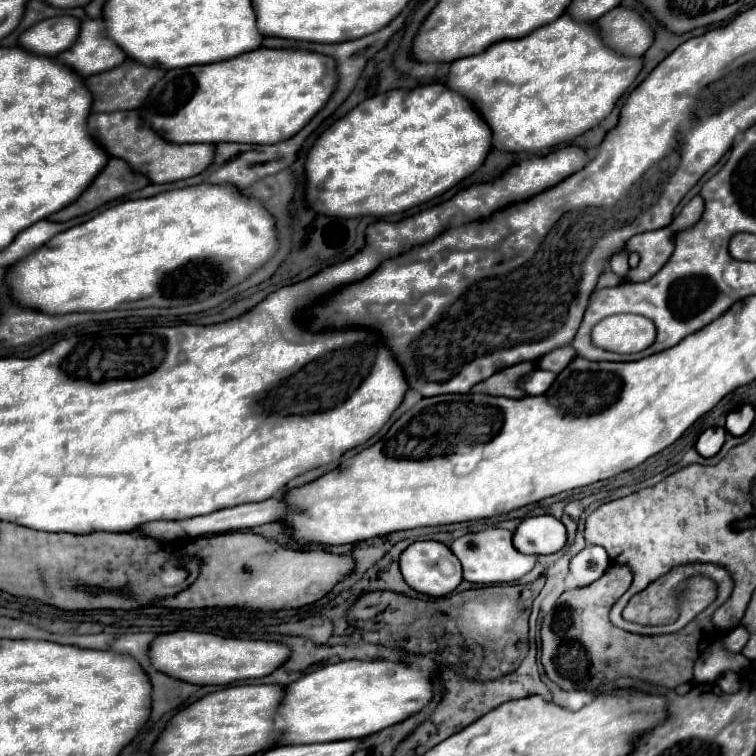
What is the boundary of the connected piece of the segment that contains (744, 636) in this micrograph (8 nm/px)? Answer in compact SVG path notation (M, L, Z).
M738 625L738 627L734 627L734 629L728 631L728 635L726 635L726 639L724 639L724 645L726 645L726 649L730 649L732 653L740 653L742 647L746 645L748 637L750 637L748 629L742 627L742 625Z

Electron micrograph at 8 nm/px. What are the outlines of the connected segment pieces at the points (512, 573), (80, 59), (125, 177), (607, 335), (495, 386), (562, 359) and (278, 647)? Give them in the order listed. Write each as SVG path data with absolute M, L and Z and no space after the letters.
M498 526L462 535L450 545L450 549L464 567L464 579L480 585L518 581L522 575L532 571L536 563L536 555L522 555L520 551L516 551L512 545L512 533Z
M86 19L80 25L76 43L56 59L86 79L118 67L126 55L116 43L106 39L100 19Z
M108 159L106 167L96 175L96 179L88 185L88 189L68 207L60 209L58 213L50 215L50 221L68 221L78 215L84 215L88 211L98 209L100 205L114 201L126 193L138 191L148 185L148 179L144 175L132 173L128 163L120 159Z
M612 315L600 321L592 331L596 347L616 353L634 353L646 349L656 339L652 321L642 315Z
M520 363L508 369L502 369L500 373L494 373L488 377L488 381L480 381L478 385L472 387L472 393L486 393L486 395L502 395L502 397L512 397L520 399L524 393L518 387L518 379L524 377L534 369L534 363Z
M564 345L564 347L558 347L558 349L546 353L546 357L540 357L536 365L546 369L546 371L558 373L560 369L564 369L564 365L570 361L572 355L576 355L576 351L570 345Z
M188 629L160 633L154 637L148 649L150 663L156 671L192 685L230 685L234 681L258 679L278 669L288 659L288 655L290 647L282 643L226 639L214 633L198 633Z

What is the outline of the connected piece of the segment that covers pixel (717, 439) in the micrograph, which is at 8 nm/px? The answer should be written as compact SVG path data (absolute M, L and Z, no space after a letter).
M710 427L706 429L700 437L698 437L698 443L696 443L696 451L702 455L702 457L714 457L720 447L724 445L724 435L726 431L722 427Z

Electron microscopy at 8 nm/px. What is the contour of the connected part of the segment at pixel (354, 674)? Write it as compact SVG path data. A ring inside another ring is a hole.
M342 661L320 667L290 683L276 711L276 745L364 739L396 725L432 699L432 683L412 665L392 661Z

